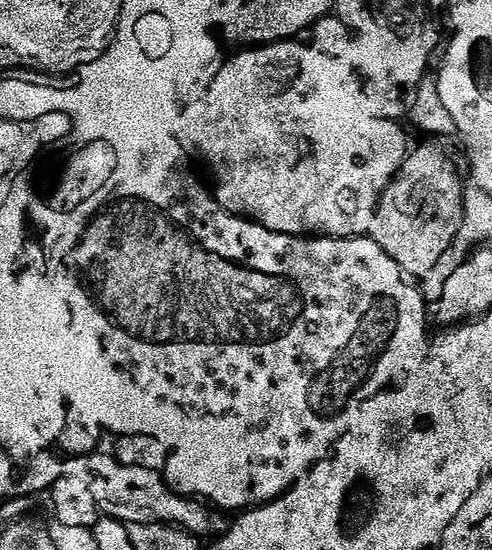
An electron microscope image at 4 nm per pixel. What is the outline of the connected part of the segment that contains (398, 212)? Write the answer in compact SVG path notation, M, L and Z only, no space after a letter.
M423 144L404 155L402 164L394 180L383 189L374 213L369 221L369 236L385 250L408 277L423 276L440 267L443 256L449 250L451 243L457 238L458 228L463 222L463 202L465 187L459 181L459 172L455 164L435 144Z

